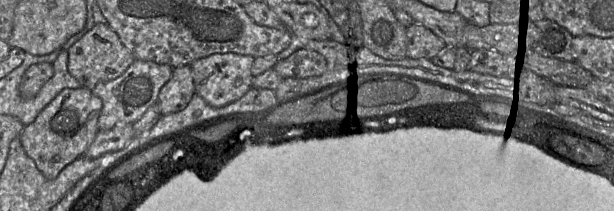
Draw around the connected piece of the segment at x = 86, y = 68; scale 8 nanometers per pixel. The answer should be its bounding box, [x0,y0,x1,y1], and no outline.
[68,23,134,89]

